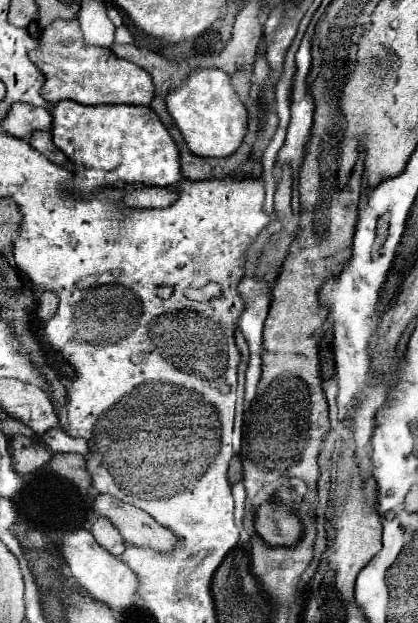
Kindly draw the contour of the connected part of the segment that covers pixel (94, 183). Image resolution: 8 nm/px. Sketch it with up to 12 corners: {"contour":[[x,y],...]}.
{"contour":[[62,101],[52,141],[78,197],[170,187],[180,153],[150,107]]}

